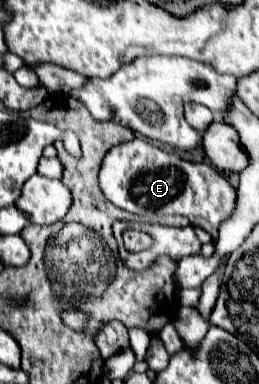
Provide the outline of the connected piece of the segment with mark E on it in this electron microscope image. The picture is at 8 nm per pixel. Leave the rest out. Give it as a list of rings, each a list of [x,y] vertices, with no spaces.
[[[143,137],[121,143],[105,155],[99,171],[99,187],[113,205],[129,213],[183,215],[193,227],[207,231],[213,243],[217,243],[217,227],[233,215],[233,207],[237,205],[237,189],[215,167],[185,161],[175,153],[147,143]]]

